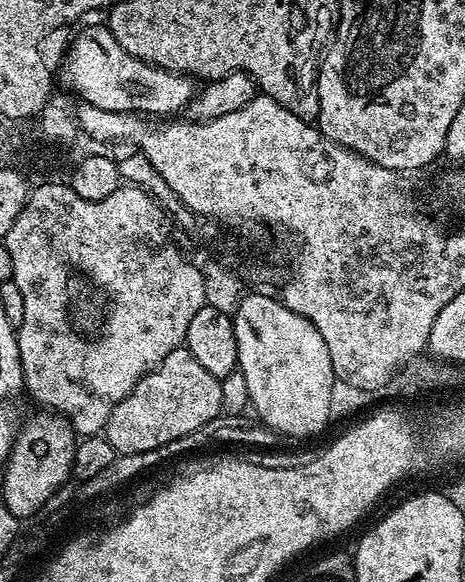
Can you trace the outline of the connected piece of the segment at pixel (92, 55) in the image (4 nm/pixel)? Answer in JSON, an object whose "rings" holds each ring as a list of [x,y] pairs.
{"rings":[[[102,23],[99,24],[93,25],[92,28],[81,29],[72,38],[71,45],[67,48],[67,57],[64,58],[59,72],[57,68],[58,83],[60,80],[69,91],[76,92],[82,103],[92,104],[101,110],[146,114],[148,117],[159,116],[155,118],[169,118],[172,117],[169,115],[173,112],[182,113],[197,91],[196,85],[191,85],[194,84],[192,77],[182,76],[179,72],[170,72],[167,68],[158,68],[147,64],[144,60],[133,58],[133,54],[121,50],[121,42],[113,38],[111,29]]]}

